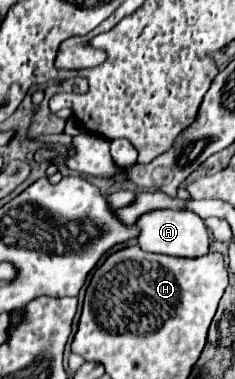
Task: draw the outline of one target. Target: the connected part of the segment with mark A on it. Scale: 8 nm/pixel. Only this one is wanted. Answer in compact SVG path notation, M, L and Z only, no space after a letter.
M153 210L153 212L143 214L137 220L137 226L141 228L137 242L145 252L177 256L177 258L199 258L199 256L209 252L207 228L205 228L203 220L193 212L187 212L187 210Z

